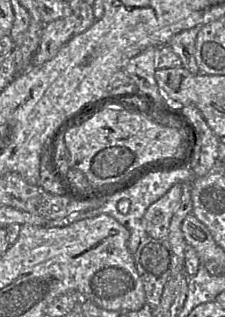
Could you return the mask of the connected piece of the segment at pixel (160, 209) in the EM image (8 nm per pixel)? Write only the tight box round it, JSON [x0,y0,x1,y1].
[144,184,182,238]

